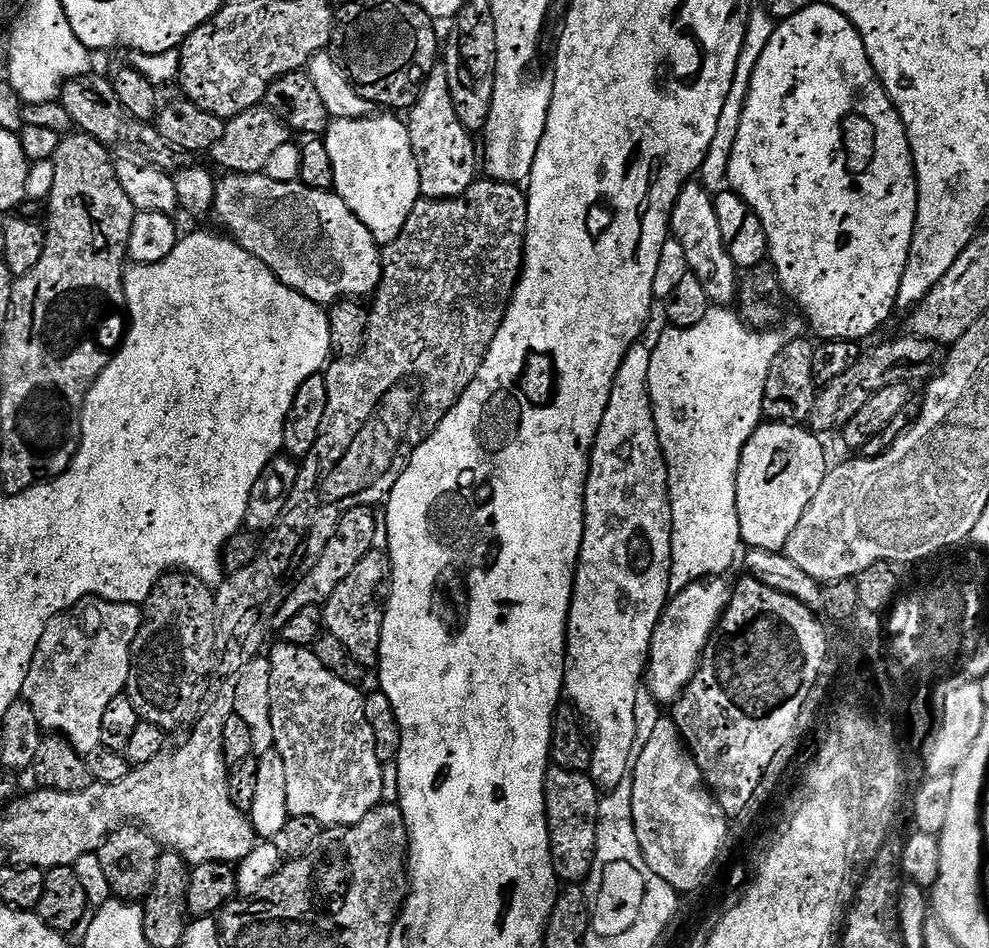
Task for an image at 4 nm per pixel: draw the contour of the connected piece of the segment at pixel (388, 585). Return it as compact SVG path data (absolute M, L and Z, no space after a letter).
M373 550L354 566L354 571L339 584L338 590L322 606L327 635L338 638L346 646L349 657L360 664L375 665L380 659L380 639L384 610L392 592L392 559L387 551Z

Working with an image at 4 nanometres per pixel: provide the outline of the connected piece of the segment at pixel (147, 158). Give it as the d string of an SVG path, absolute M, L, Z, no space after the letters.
M89 74L66 81L58 102L70 114L73 125L83 135L92 136L99 144L125 144L132 151L129 153L135 154L143 163L152 164L169 174L189 167L189 153L182 152L170 142L166 142L155 123L134 118L134 114L130 114L130 110L126 110L126 106L118 102L118 94L107 75L104 77Z

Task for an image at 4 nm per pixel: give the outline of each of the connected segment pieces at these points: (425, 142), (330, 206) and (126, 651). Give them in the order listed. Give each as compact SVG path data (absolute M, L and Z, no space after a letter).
M442 66L428 75L424 83L424 91L416 100L416 105L406 116L410 146L414 150L414 158L418 162L418 178L420 179L420 194L426 200L449 200L460 196L478 179L478 144L473 133L469 132L462 122L458 122L458 114L454 114L454 102L450 98L450 82L446 78L446 70Z
M224 174L216 182L214 216L220 219L221 226L225 228L221 229L231 239L254 254L254 258L265 264L287 288L302 294L310 302L331 306L338 300L371 297L380 284L384 269L380 265L381 245L335 191L311 188L299 182L274 182L263 174Z
M89 598L79 600L73 608L61 612L48 623L30 662L22 693L22 699L34 710L34 718L38 718L45 733L64 737L71 742L74 750L82 754L101 747L102 718L106 715L106 706L110 706L110 702L127 689L132 669L132 647L138 638L141 619L139 604Z

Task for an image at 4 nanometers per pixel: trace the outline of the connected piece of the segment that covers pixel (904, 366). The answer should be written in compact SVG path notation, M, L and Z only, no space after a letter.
M907 335L900 336L897 340L888 340L877 348L865 347L854 366L846 370L846 374L823 385L814 398L814 406L806 421L807 427L816 434L832 432L835 428L837 431L846 422L850 422L850 418L854 418L854 414L858 414L858 410L862 410L862 406L866 406L866 402L870 402L870 398L878 394L878 390L895 384L912 386L915 385L915 380L931 380L942 367L941 345L934 340L927 340L925 336Z

